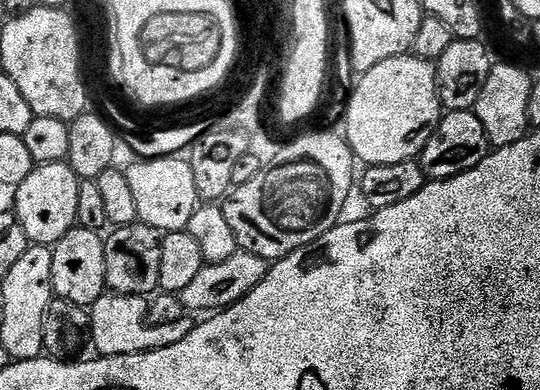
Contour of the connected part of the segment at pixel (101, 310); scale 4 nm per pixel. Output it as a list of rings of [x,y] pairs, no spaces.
[[[111,290],[94,302],[90,309],[90,333],[92,344],[97,348],[100,356],[121,356],[122,354],[138,354],[159,348],[174,346],[174,342],[182,342],[186,334],[190,334],[194,327],[191,315],[185,314],[178,322],[148,323],[149,301],[134,294],[118,294]]]

